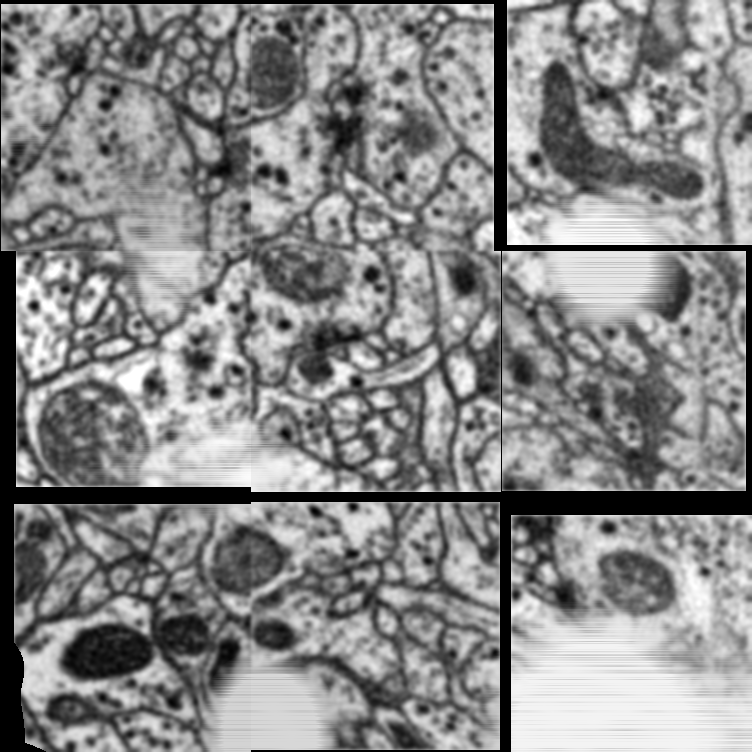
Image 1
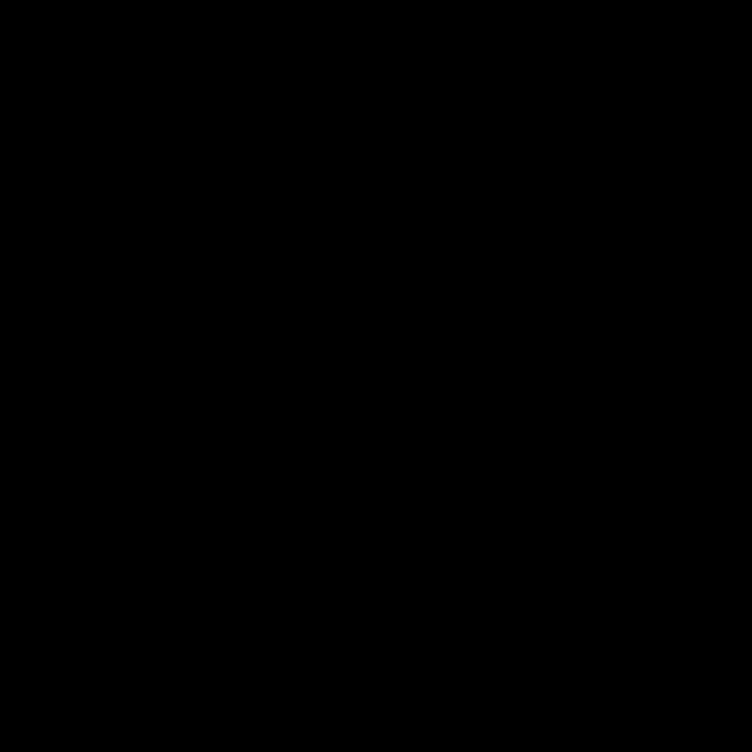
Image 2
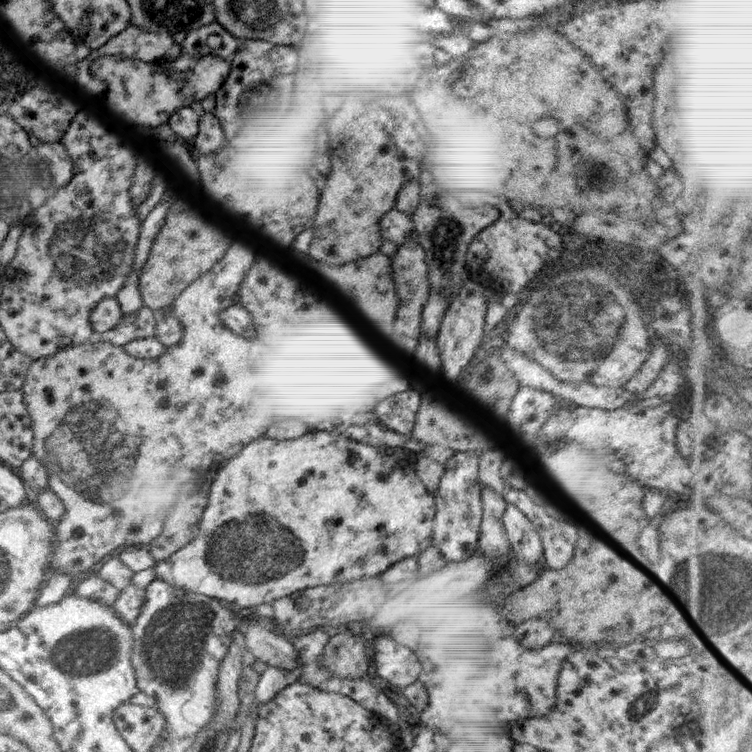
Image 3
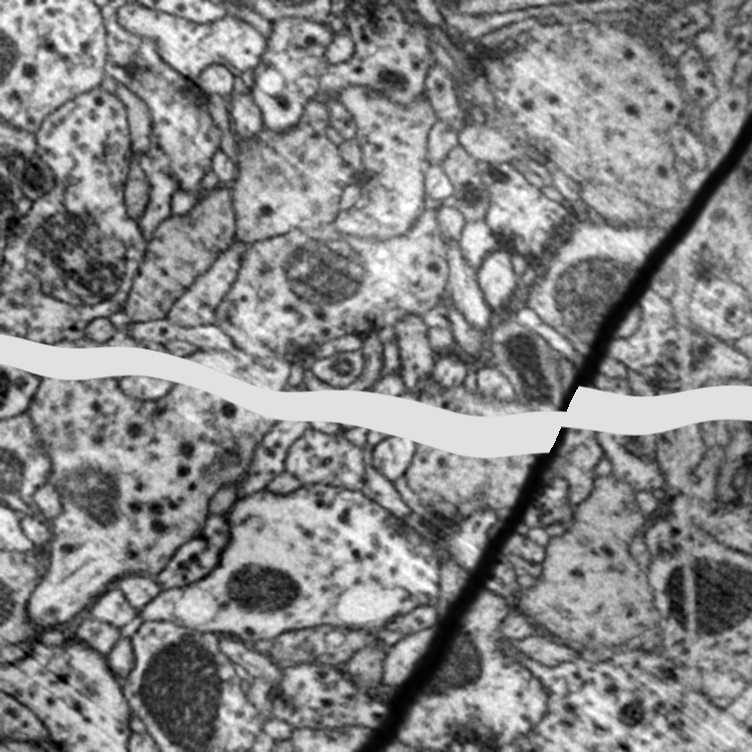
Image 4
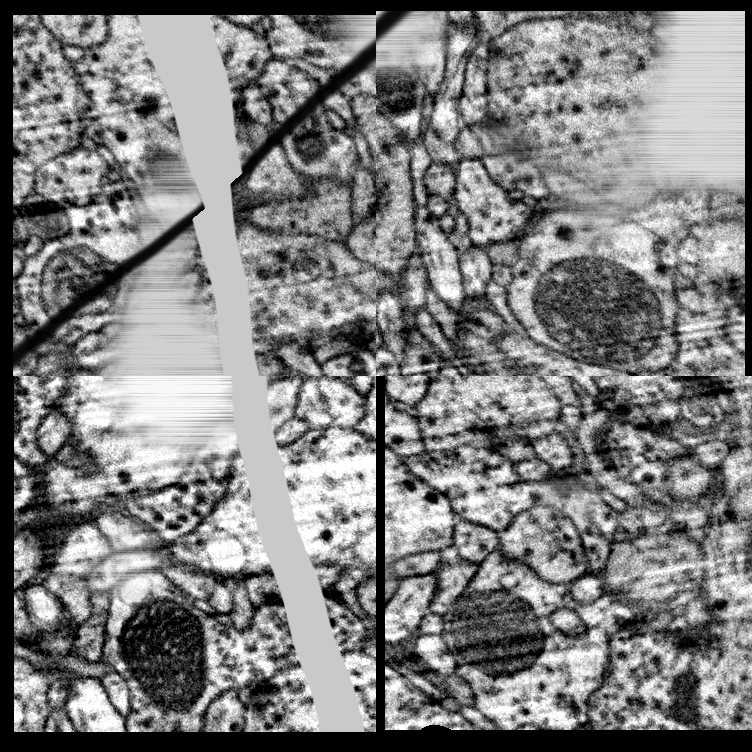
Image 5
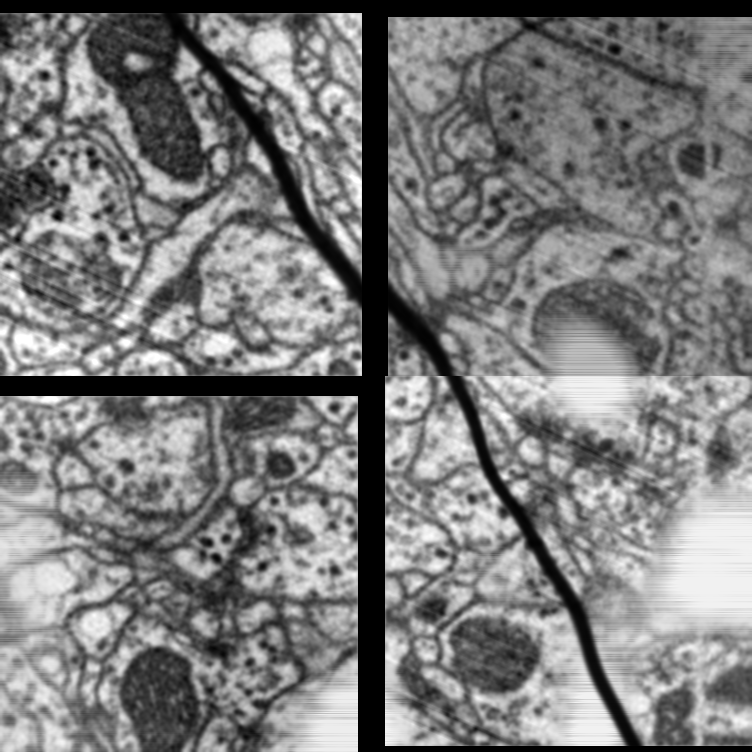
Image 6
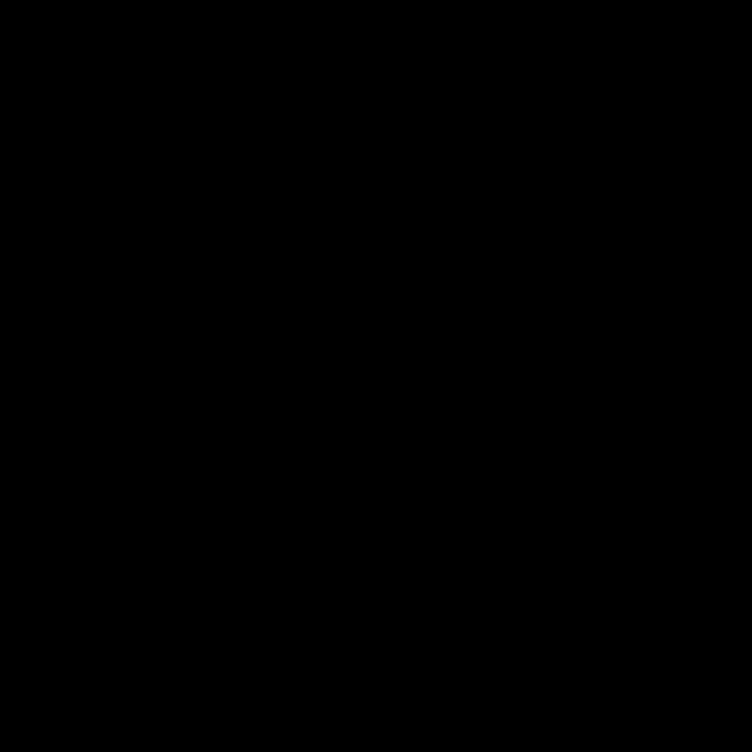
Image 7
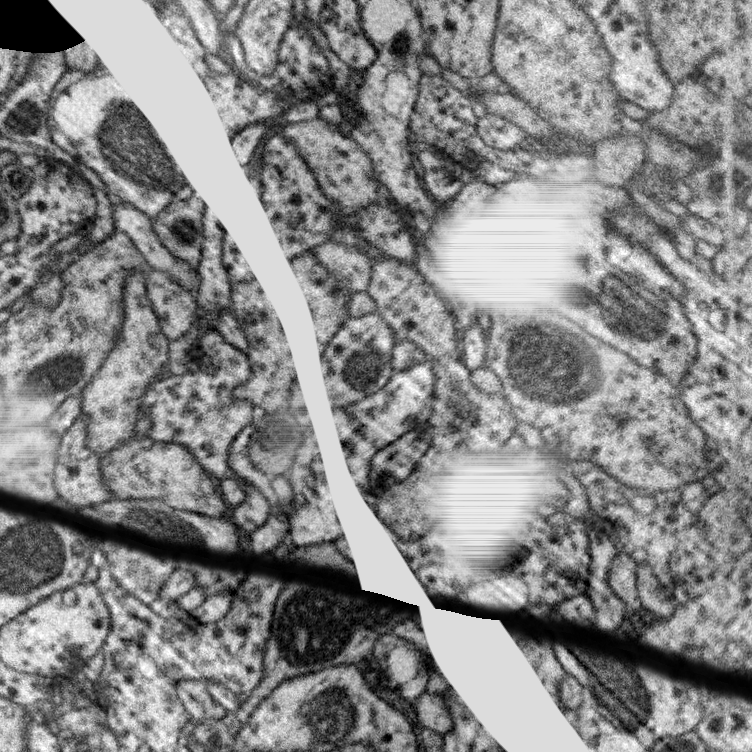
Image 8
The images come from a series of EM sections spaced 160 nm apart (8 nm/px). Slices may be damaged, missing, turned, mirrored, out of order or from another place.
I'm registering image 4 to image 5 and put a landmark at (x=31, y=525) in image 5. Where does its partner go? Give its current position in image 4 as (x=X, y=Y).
(x=53, y=581)

